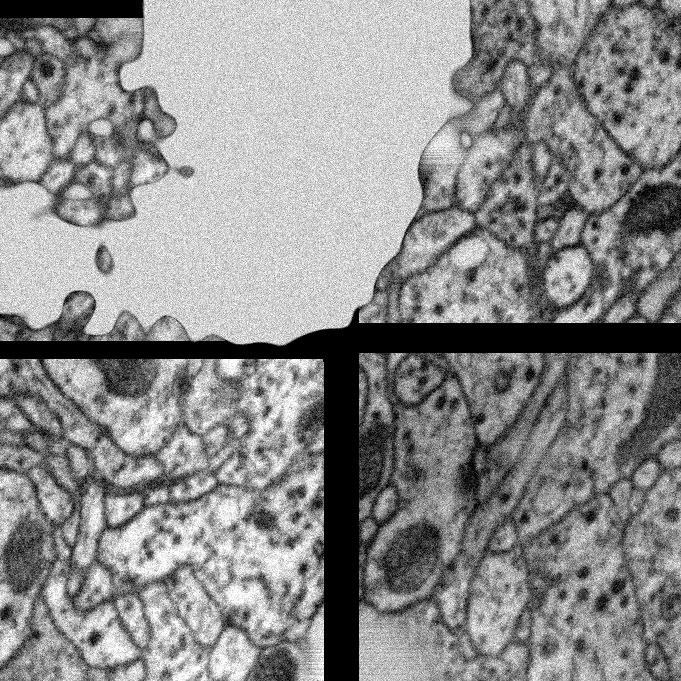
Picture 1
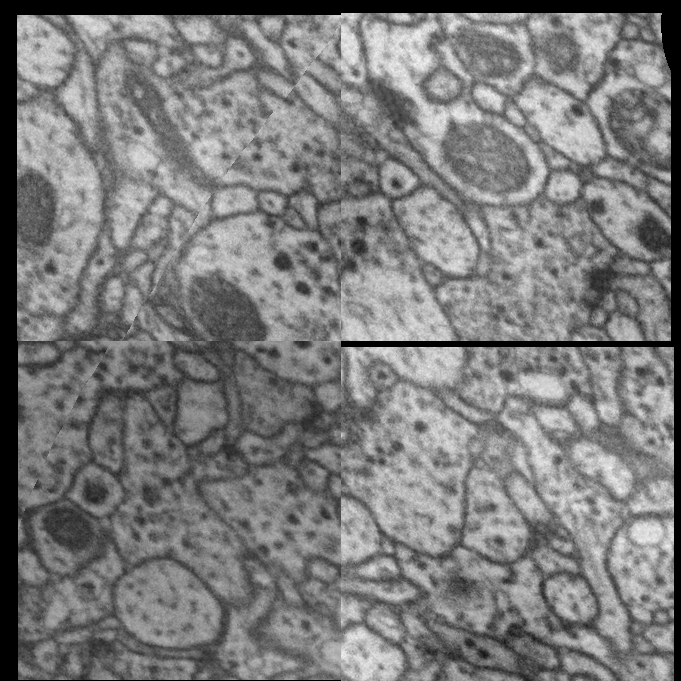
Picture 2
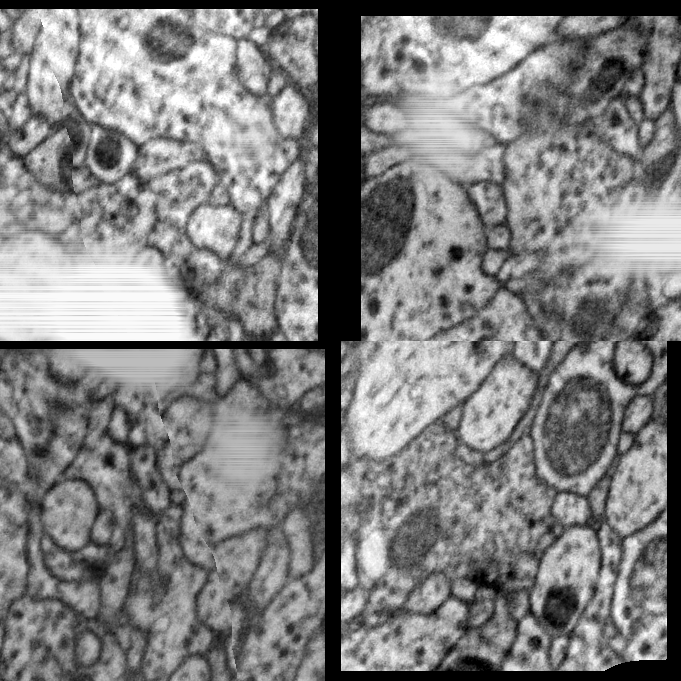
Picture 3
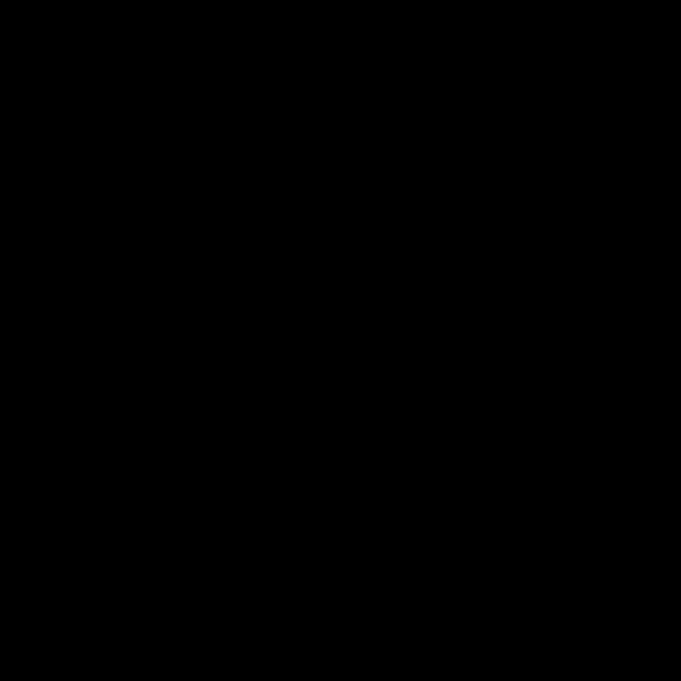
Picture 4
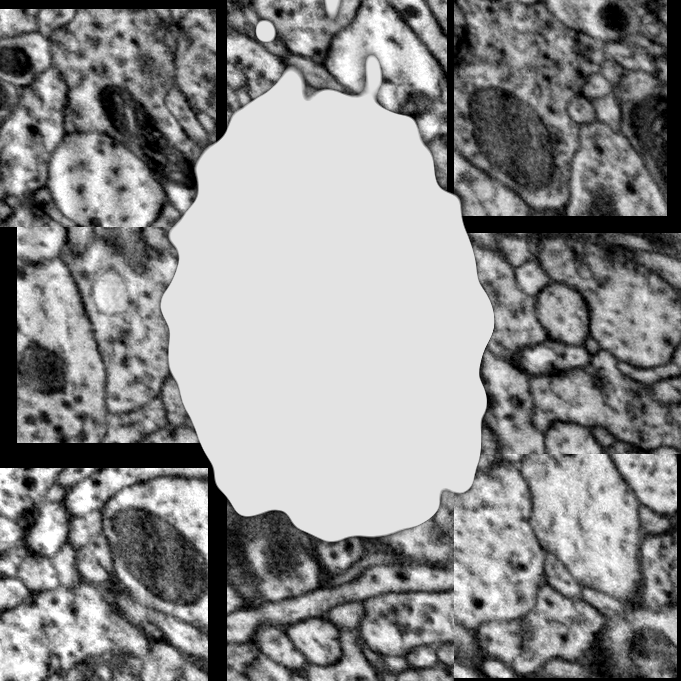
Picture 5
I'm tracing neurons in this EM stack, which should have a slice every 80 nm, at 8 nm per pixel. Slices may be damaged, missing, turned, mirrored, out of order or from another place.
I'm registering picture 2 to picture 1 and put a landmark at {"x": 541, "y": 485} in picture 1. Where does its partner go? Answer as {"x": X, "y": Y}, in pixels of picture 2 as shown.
{"x": 342, "y": 158}

